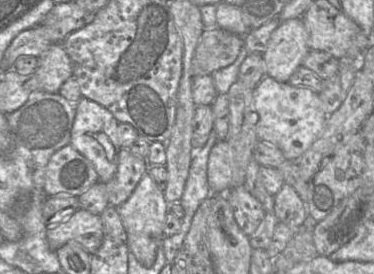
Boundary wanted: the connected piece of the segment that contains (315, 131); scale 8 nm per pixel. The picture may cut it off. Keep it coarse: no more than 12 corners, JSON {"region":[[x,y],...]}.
{"region":[[265,76],[260,141],[297,160],[327,118],[318,93]]}

